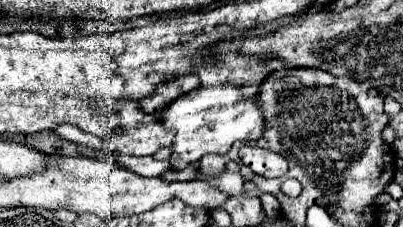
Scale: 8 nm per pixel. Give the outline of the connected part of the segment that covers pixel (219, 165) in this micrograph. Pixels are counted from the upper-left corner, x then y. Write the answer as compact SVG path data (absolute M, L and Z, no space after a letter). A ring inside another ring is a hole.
M231 149L231 153L221 155L221 157L203 157L201 163L199 163L199 169L201 169L201 173L205 177L215 177L215 175L219 175L225 169L227 161L237 161L239 163L237 149Z

